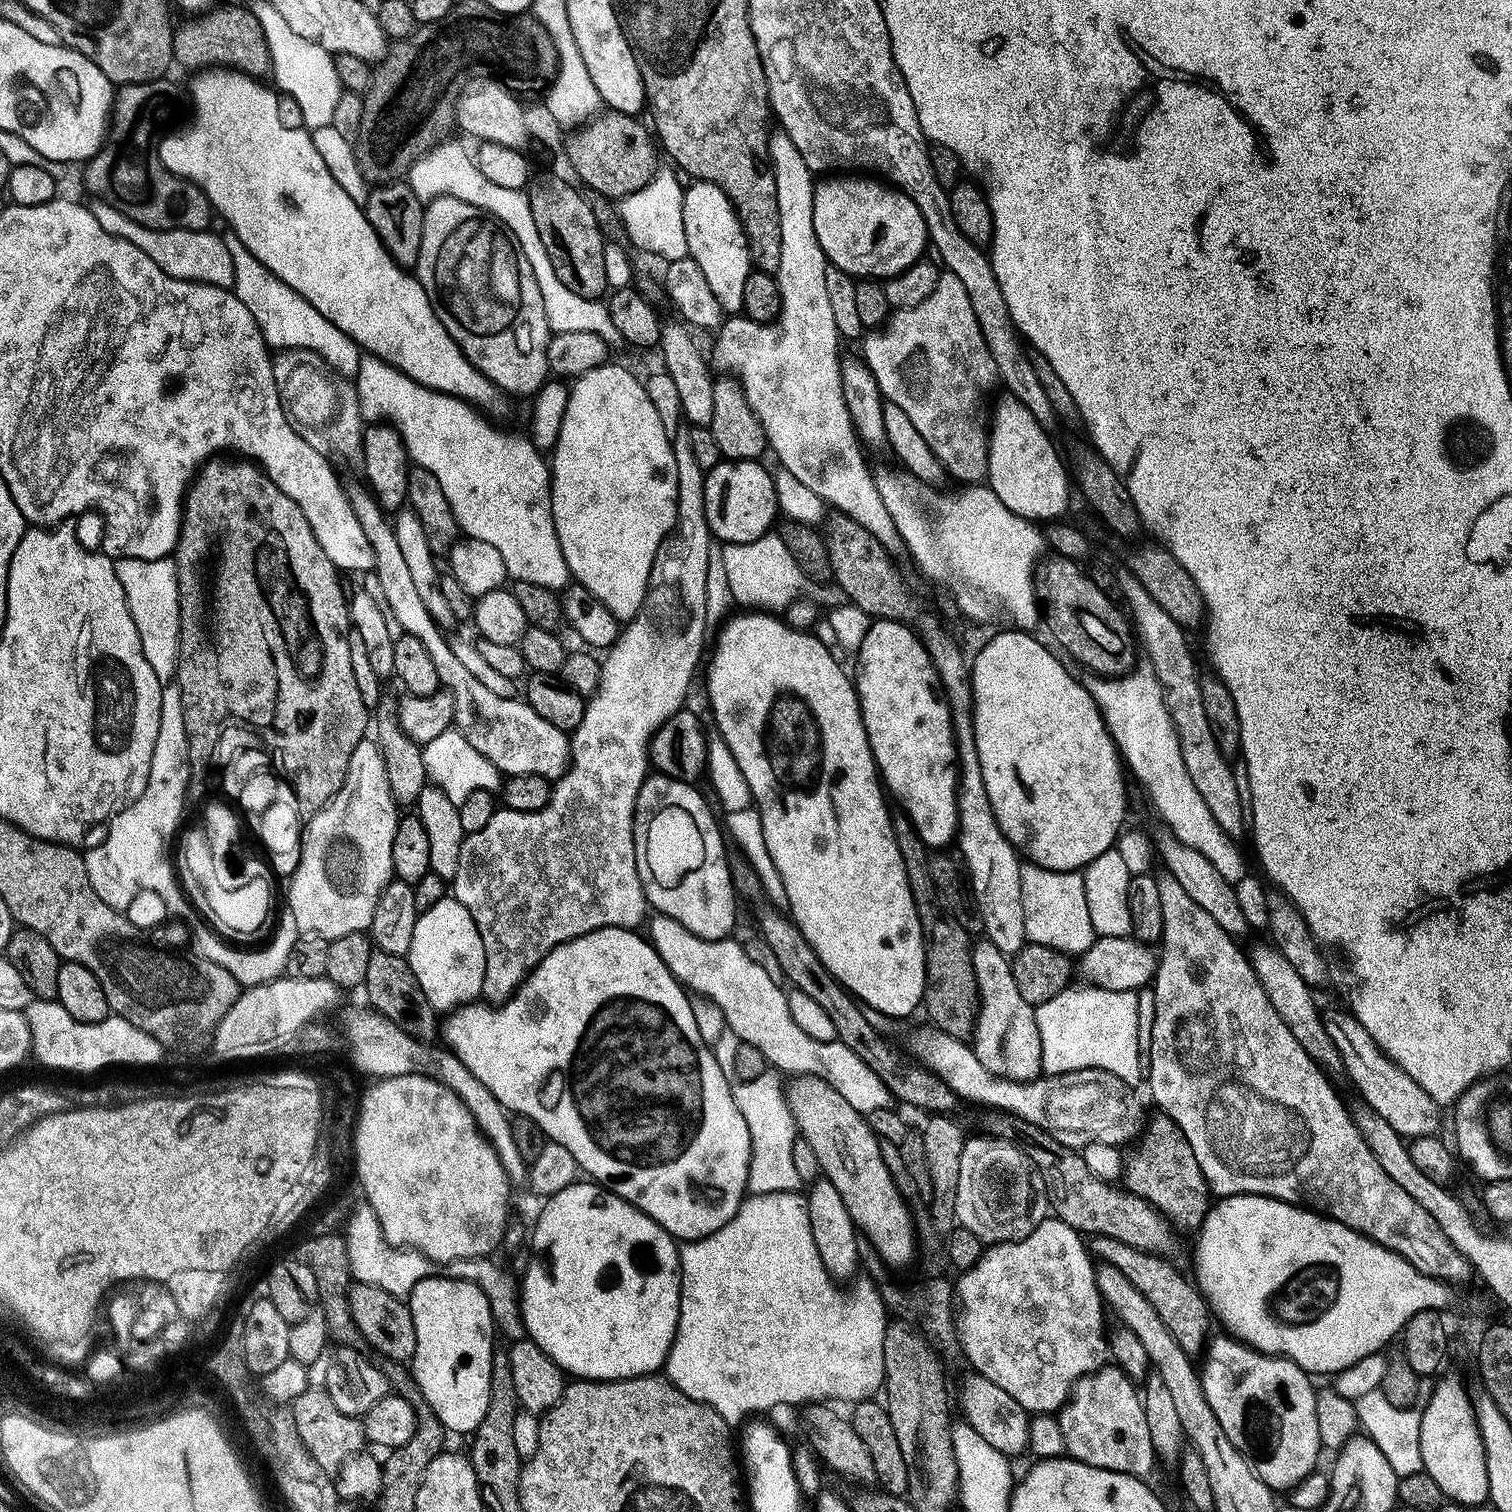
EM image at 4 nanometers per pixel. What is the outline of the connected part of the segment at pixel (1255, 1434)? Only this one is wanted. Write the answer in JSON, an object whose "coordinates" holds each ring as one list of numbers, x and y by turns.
{"coordinates":[[1213,1335,1210,1343,1207,1345,1206,1351,1203,1353,1202,1361,1204,1360,1204,1368,1199,1369,1200,1381,1202,1382,1202,1390,1206,1394,1206,1402,1210,1402,1210,1410,1214,1410,1214,1414,1218,1418,1219,1424,1222,1425,1222,1430,1226,1430,1226,1438,1230,1438,1230,1442,1234,1442,1234,1446,1241,1452,1242,1455,1248,1457,1254,1471,1258,1474,1258,1478,1262,1478,1262,1482,1266,1482,1268,1487,1273,1490,1291,1490,1297,1484,1303,1482,1305,1477,1317,1471,1320,1460,1320,1452,1322,1453,1322,1445,1319,1438,1318,1417,1315,1414,1315,1396,1317,1389,1312,1386,1313,1377,1304,1369,1292,1361,1286,1359,1285,1356,1266,1356,1262,1352,1256,1351,1254,1348,1249,1348,1248,1345,1240,1343,1239,1340,1227,1335]]}

